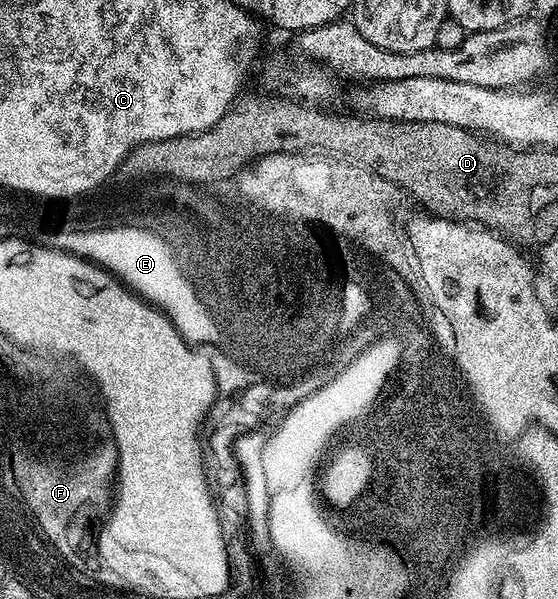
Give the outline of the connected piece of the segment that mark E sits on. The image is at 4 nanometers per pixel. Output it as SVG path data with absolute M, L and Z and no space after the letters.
M87 228L79 229L75 234L68 231L62 239L56 237L54 249L65 250L69 254L78 255L97 266L107 268L139 297L161 309L175 325L179 335L188 343L193 345L217 344L218 339L214 336L212 321L208 319L202 305L194 299L190 285L184 281L184 277L180 277L178 269L174 267L170 251L156 237L150 237L140 231L94 233Z

